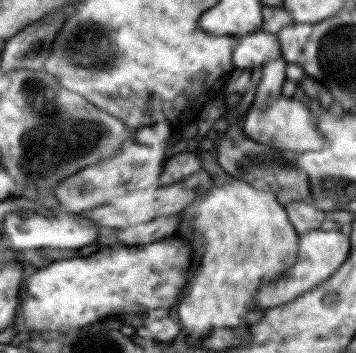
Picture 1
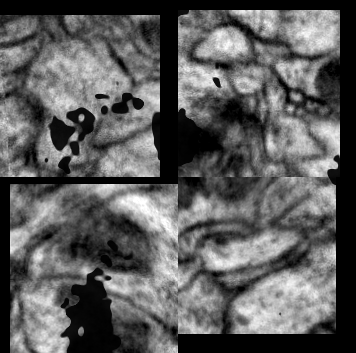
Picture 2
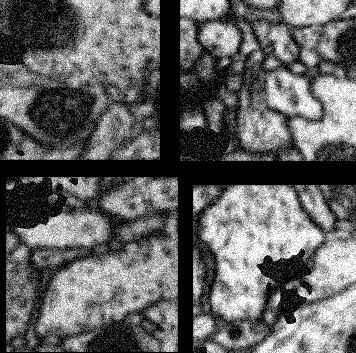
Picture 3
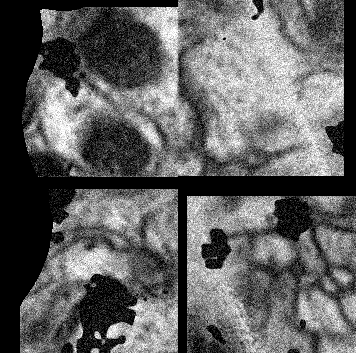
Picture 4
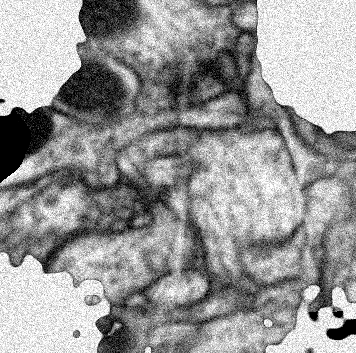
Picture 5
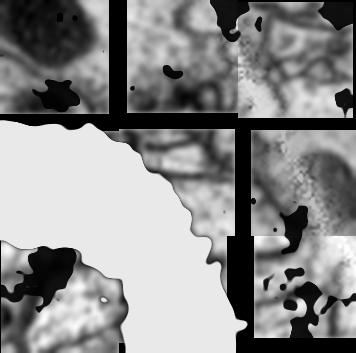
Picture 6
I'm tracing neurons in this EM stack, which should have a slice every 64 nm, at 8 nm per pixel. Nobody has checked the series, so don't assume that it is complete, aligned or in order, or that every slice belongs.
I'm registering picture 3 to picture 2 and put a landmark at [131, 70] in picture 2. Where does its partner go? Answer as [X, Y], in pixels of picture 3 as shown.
[321, 227]

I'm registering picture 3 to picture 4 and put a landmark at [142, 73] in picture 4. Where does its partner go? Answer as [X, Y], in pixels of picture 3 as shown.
[53, 35]

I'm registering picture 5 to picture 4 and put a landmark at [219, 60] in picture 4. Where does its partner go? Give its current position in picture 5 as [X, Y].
[222, 187]

